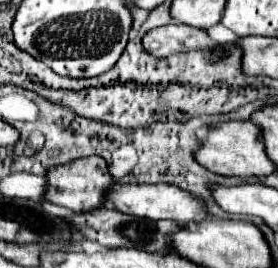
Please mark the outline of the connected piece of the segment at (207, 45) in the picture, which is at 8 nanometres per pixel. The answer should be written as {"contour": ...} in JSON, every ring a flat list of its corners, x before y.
{"contour":[[178,23,150,29,142,37,142,45,150,55,156,57,168,57,172,53,190,49,218,49,218,45,206,35,206,31]]}

